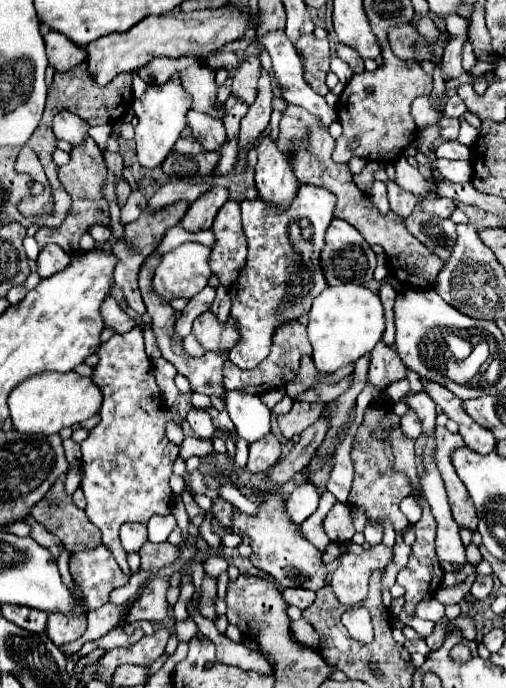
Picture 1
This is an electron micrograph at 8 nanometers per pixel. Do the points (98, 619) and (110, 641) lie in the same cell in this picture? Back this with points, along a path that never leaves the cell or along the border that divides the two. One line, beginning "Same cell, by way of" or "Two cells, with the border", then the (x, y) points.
Two cells, with the border (78, 653), (88, 642), (93, 642), (97, 639), (100, 639), (101, 637), (103, 637), (103, 635), (106, 635), (113, 627), (117, 626)

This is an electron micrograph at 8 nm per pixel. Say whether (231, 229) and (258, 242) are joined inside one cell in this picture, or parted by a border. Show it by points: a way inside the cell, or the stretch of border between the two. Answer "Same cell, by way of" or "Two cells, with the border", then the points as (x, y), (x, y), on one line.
Two cells, with the border (229, 288), (237, 280), (237, 277), (240, 275), (240, 272), (245, 268), (248, 255), (248, 243), (242, 224), (240, 202)

